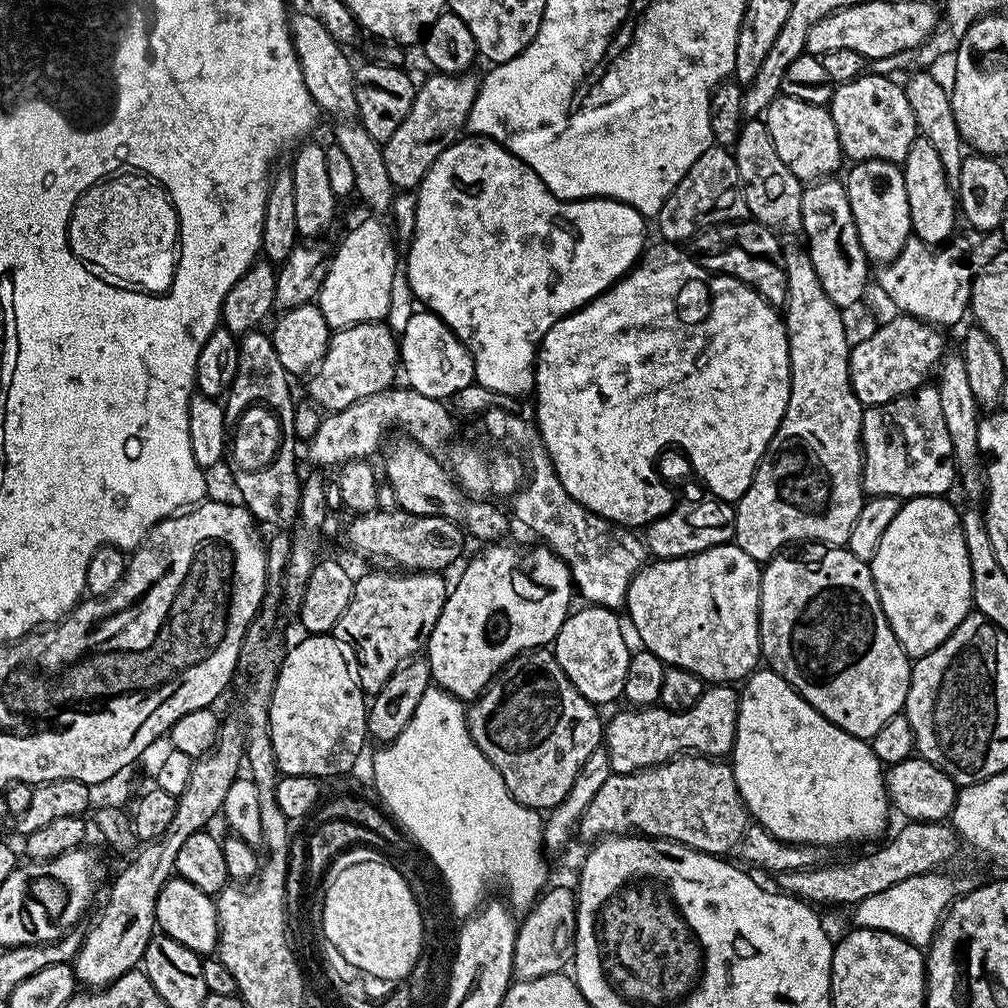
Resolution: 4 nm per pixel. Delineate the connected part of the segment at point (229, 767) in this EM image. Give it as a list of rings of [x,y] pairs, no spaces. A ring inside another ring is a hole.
[[[221,723],[216,745],[193,763],[190,782],[176,801],[170,826],[159,838],[145,843],[117,874],[104,900],[100,917],[93,922],[88,934],[83,935],[80,948],[76,951],[74,967],[81,985],[92,990],[107,988],[143,961],[146,946],[157,931],[156,899],[164,883],[173,879],[179,848],[186,843],[186,838],[190,838],[190,834],[205,831],[208,823],[223,813],[226,794],[241,775],[245,763],[246,732],[239,723],[236,724]]]

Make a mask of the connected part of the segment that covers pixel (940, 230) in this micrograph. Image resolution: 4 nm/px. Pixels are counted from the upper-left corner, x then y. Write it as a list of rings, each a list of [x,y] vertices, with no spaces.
[[[917,135],[902,167],[906,198],[910,198],[912,236],[923,244],[947,245],[953,239],[952,231],[956,228],[956,220],[958,224],[958,201],[953,185],[946,178],[946,170],[942,170],[942,158],[938,158],[938,150],[934,150],[934,146],[925,136]]]

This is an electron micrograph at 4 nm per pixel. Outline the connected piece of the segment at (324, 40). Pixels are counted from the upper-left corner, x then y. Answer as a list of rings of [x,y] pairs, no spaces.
[[[308,10],[293,11],[290,16],[290,27],[296,57],[302,66],[302,76],[317,109],[321,113],[329,112],[332,116],[340,116],[336,118],[355,117],[356,68],[348,61],[348,56],[344,53],[345,49],[330,36],[326,27],[322,26],[322,22]]]

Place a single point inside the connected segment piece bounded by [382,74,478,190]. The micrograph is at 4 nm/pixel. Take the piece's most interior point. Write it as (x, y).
(442, 104)

